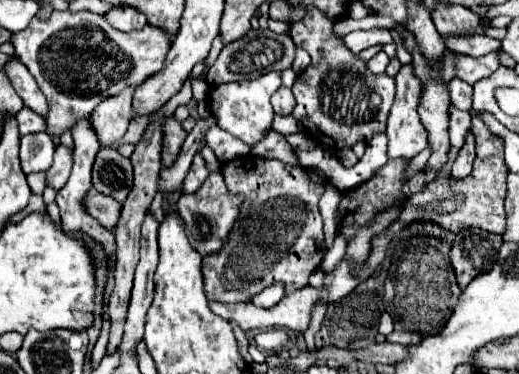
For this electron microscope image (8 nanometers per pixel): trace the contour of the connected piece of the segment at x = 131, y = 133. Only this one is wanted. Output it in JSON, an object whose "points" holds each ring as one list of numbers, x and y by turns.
{"points":[[140,116,130,121,129,129,124,135,123,139,119,143,115,143,115,149,117,150,121,145,125,143,137,144,139,139,145,132,147,125,151,122,151,117,149,116]]}

